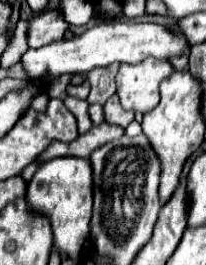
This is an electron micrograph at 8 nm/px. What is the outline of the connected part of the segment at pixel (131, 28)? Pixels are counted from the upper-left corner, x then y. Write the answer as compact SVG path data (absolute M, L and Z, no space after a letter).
M101 23L87 29L83 35L73 39L61 39L41 49L27 49L21 55L21 67L29 79L45 79L45 77L59 77L65 73L87 73L95 67L105 67L111 63L141 63L147 57L155 57L161 61L169 61L171 57L179 57L189 49L187 37L167 25L159 23Z

